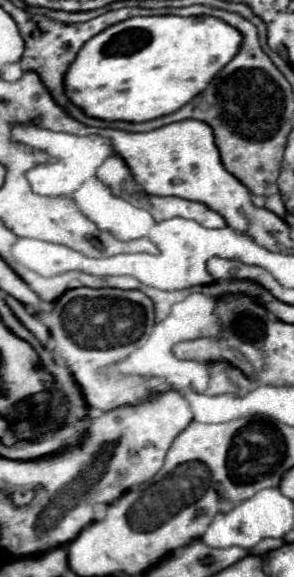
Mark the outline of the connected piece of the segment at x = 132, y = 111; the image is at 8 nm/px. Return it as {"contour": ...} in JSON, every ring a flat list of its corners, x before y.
{"contour":[[132,17,94,35,78,51,78,59,66,71,66,95,86,115,102,121,144,123,170,115,202,93,214,75,238,53,242,35,216,17]]}

